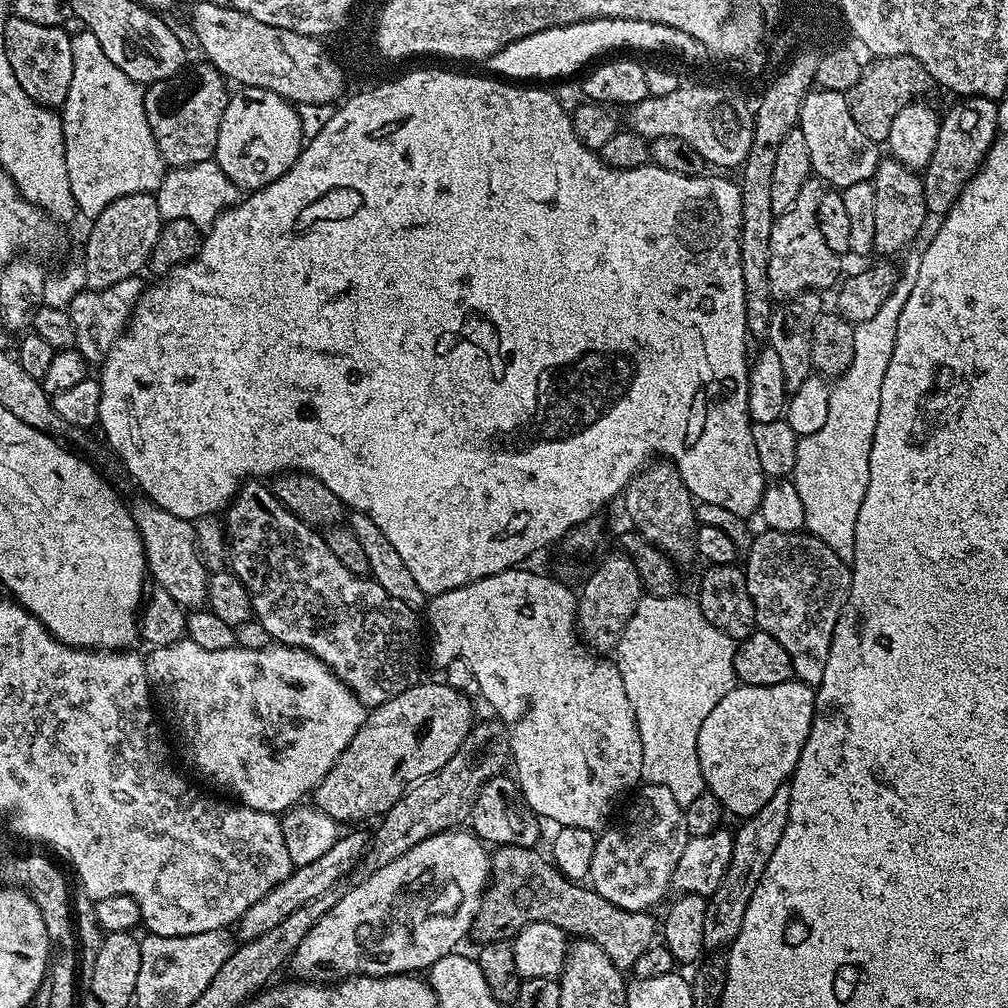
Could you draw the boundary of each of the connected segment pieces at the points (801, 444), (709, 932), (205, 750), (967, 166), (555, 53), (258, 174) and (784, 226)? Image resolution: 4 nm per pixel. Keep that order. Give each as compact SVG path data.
M916 237L912 240L911 245L908 246L904 258L906 262L900 268L900 275L897 277L895 290L892 292L890 298L882 304L882 307L873 318L867 319L854 326L854 358L850 358L850 366L838 377L835 377L833 386L831 385L830 391L827 393L828 409L826 414L820 421L820 428L814 430L814 434L809 436L801 436L796 442L796 457L794 458L794 470L791 474L791 481L794 487L798 490L798 498L802 498L802 510L804 511L804 528L811 532L822 542L826 542L826 546L830 546L830 550L834 550L834 554L838 554L838 558L842 558L846 562L852 561L854 558L854 526L858 522L858 510L862 510L862 498L866 498L866 486L870 482L870 446L874 438L874 426L878 426L878 406L882 402L882 378L886 378L886 366L890 366L890 356L894 350L894 338L897 337L897 324L898 315L901 313L902 307L910 298L911 290L914 290L915 279L918 278L918 269L921 265L921 254L923 252L923 239Z
M788 784L778 786L774 795L758 814L747 817L740 829L735 829L730 850L730 862L726 866L726 874L722 874L722 882L718 882L718 890L707 897L706 928L704 930L704 946L708 950L724 950L738 938L738 930L742 930L742 918L746 918L746 906L750 906L750 898L754 898L754 890L758 890L758 882L762 882L762 874L766 871L766 862L770 862L778 841L782 839L782 830L786 830L786 822L790 818L790 790Z
M190 639L179 640L177 644L152 648L147 653L144 665L148 675L148 683L152 689L152 695L157 701L160 700L168 707L168 720L176 727L176 736L180 739L180 744L184 747L184 756L196 767L196 772L200 776L205 776L212 784L217 784L220 788L225 788L228 792L233 792L235 799L246 808L271 812L273 814L283 814L290 808L295 808L301 803L304 795L311 793L319 784L320 779L338 762L342 750L350 746L350 738L358 734L362 726L366 709L362 702L353 692L342 684L337 676L332 673L326 665L321 662L312 652L307 652L301 648L290 648L286 644L270 642L264 648L258 650L248 650L239 646L231 648L219 648L211 652L202 650Z
M969 96L955 101L957 104L940 116L938 142L934 142L934 154L922 170L926 206L929 213L936 218L943 217L960 197L960 191L968 185L980 170L984 155L996 141L996 119L998 104L985 96Z
M598 19L583 20L582 23L568 24L566 27L551 27L550 30L538 31L526 38L508 43L500 51L489 56L484 66L489 73L514 82L548 82L550 78L568 76L588 62L606 55L626 50L642 50L644 52L674 52L688 64L698 68L711 61L712 55L702 42L693 35L683 33L674 26L665 23L643 22L642 19Z
M241 87L229 95L226 114L222 114L222 126L218 126L218 146L214 159L222 174L226 174L226 178L230 178L230 182L234 182L236 188L245 193L256 192L270 182L282 178L282 174L286 174L286 170L294 166L294 162L300 156L300 149L306 143L304 124L296 111L298 108L293 101L282 98L270 90Z
M809 178L798 193L798 198L790 210L777 215L770 230L770 290L773 297L791 298L800 292L809 290L825 290L832 283L841 279L841 257L830 246L826 246L826 238L822 238L822 230L818 230L816 221L815 179Z

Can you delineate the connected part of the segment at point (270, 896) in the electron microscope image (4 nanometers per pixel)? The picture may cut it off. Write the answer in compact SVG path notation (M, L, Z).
M352 832L346 836L341 835L337 837L334 846L326 854L322 854L314 862L295 867L291 875L287 876L278 886L271 888L254 906L250 906L241 920L237 921L236 931L238 930L239 939L247 942L261 934L266 934L266 931L271 927L278 926L287 914L292 914L302 905L329 895L340 879L348 875L355 866L357 868L367 851L367 845L367 835L364 836L360 832Z

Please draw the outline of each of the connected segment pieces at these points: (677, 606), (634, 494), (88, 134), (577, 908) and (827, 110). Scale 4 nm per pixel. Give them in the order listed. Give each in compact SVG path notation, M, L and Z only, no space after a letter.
M641 595L638 606L622 630L622 638L614 649L614 663L622 674L626 698L634 710L638 734L642 738L642 777L647 783L666 786L674 794L674 802L682 806L694 802L698 794L706 791L702 766L698 766L698 730L710 715L710 710L738 686L734 670L737 641L730 639L718 626L710 626L702 614L699 603L688 596Z
M652 462L640 469L622 493L624 512L633 529L668 556L676 566L688 564L697 559L696 555L696 504L691 492L684 485L671 462Z
M80 30L80 33L72 36L72 61L74 74L70 78L70 90L62 109L66 174L70 174L70 190L74 193L77 213L81 217L94 218L118 198L139 192L155 194L164 181L166 165L154 142L150 122L146 122L144 88L126 78L126 74L122 74L122 70L118 70L118 66L106 58L98 38L87 30Z
M499 845L490 856L490 875L488 887L484 890L484 897L476 911L472 922L471 939L476 939L477 945L511 941L530 922L550 922L550 926L558 926L565 934L574 938L587 938L592 940L614 962L614 966L621 970L631 970L634 962L642 955L642 950L651 948L658 936L658 920L652 917L651 911L627 912L602 898L602 894L595 892L591 886L575 880L567 880L565 876L550 863L547 855L539 856L536 848L523 848L522 846Z
M825 88L813 90L806 94L800 107L798 127L807 141L810 150L812 172L836 190L854 186L858 182L866 182L876 175L882 153L879 152L877 141L866 138L858 123L850 115L847 95L843 92L831 92Z

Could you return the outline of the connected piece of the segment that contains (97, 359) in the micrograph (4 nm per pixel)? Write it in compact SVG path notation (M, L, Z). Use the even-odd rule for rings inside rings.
M139 275L126 278L109 288L86 287L69 302L66 309L70 322L74 322L75 347L86 358L89 365L103 364L114 342L124 335L128 321L132 319L132 309L140 301L140 293L145 291L146 284L140 281Z

